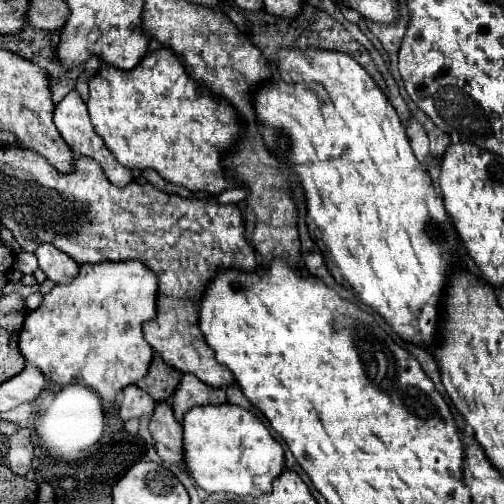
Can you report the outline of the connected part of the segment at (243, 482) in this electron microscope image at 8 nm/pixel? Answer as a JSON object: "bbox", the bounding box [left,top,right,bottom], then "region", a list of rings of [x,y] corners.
{"bbox":[183,404,285,496],"region":[[[221,404],[193,408],[183,420],[185,464],[189,476],[207,492],[231,492],[239,496],[261,496],[285,470],[285,452],[271,436],[261,418],[241,406]]]}

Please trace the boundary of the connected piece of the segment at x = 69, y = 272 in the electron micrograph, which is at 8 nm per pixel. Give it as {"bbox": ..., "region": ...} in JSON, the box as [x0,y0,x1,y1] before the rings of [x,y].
{"bbox":[35,244,79,284],"region":[[[41,244],[35,250],[35,256],[39,260],[39,268],[55,284],[69,284],[79,274],[79,264],[51,244]]]}

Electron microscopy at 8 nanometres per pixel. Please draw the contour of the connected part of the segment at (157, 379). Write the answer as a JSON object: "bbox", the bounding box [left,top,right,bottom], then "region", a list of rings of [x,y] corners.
{"bbox":[137,354,181,404],"region":[[[157,354],[153,358],[149,374],[137,382],[137,386],[143,388],[153,400],[157,400],[157,404],[171,402],[171,396],[179,384],[181,384],[181,374],[169,368]]]}

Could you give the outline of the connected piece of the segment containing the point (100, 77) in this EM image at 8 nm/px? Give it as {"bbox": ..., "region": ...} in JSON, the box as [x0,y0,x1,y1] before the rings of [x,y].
{"bbox":[89,48,241,194],"region":[[[159,48],[149,52],[133,70],[119,70],[109,64],[101,64],[97,74],[89,80],[89,118],[95,132],[103,138],[109,152],[131,170],[157,170],[167,182],[185,186],[193,192],[219,194],[233,188],[233,182],[221,170],[221,154],[227,152],[241,134],[239,116],[225,100],[215,98],[201,84],[193,82],[179,58],[171,48]]]}

